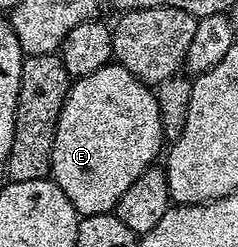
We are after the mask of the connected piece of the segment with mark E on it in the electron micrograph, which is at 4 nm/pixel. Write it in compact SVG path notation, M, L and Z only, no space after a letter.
M116 61L96 73L75 78L56 125L50 175L72 201L79 216L113 212L128 185L136 181L163 150L158 102L153 90Z

